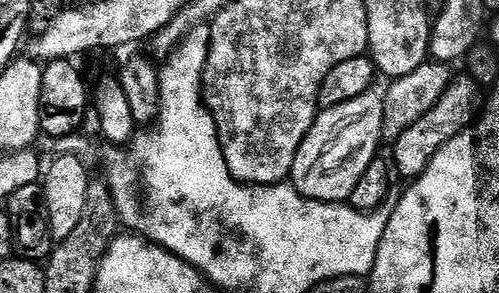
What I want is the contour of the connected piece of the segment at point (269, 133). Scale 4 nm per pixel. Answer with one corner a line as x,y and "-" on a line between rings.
213,114
218,142
223,150
224,162
235,180
243,184
280,184
289,177
296,150
311,128
240,128
240,120
224,120
224,114

